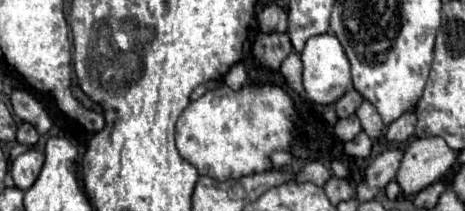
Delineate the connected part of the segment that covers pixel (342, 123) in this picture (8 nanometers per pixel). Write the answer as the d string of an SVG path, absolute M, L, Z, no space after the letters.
M350 115L346 119L338 119L336 127L334 127L334 133L342 139L342 141L352 141L358 133L360 133L360 121L356 115Z

